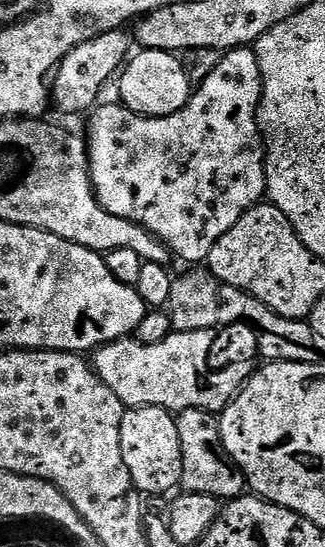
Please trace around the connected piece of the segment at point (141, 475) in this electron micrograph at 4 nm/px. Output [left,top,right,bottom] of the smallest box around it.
[121,406,183,495]

